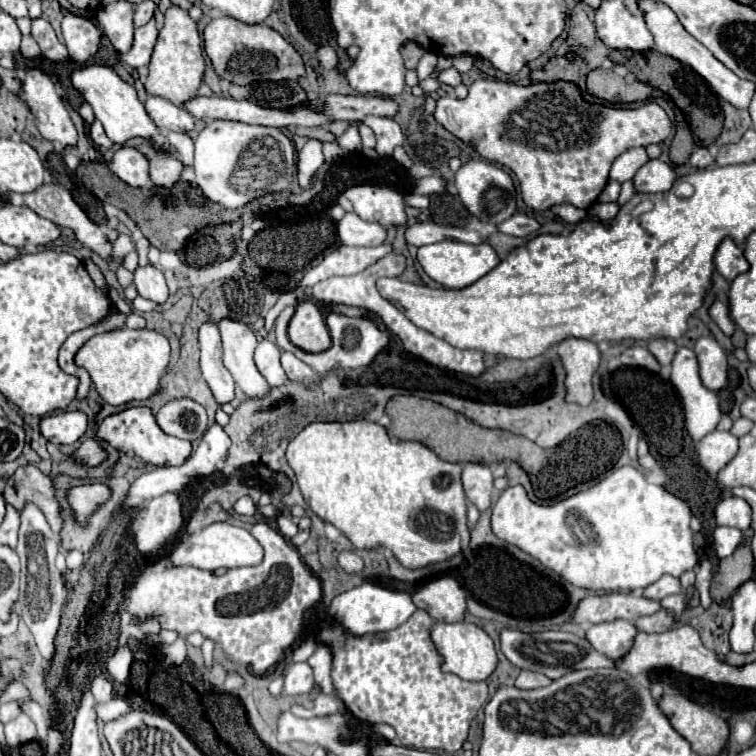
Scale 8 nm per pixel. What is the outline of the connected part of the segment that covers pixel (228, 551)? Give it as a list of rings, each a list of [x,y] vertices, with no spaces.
[[[211,523],[197,535],[179,537],[177,543],[173,545],[173,549],[167,553],[167,557],[171,559],[173,565],[193,565],[199,569],[215,571],[219,567],[225,567],[225,569],[253,567],[253,565],[261,563],[263,551],[261,551],[261,545],[257,543],[257,539],[253,539],[253,535],[247,529],[235,527],[231,523]]]

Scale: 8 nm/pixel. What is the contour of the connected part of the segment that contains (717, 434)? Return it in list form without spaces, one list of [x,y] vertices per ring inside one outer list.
[[[713,431],[699,443],[699,459],[711,477],[733,459],[739,449],[739,439],[729,431]]]

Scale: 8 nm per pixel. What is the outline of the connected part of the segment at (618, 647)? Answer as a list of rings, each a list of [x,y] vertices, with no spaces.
[[[609,621],[593,625],[587,631],[587,641],[603,655],[611,659],[623,659],[633,647],[637,627],[631,621]]]

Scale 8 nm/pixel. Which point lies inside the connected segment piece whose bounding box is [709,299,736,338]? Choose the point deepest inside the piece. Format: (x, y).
(718, 311)

